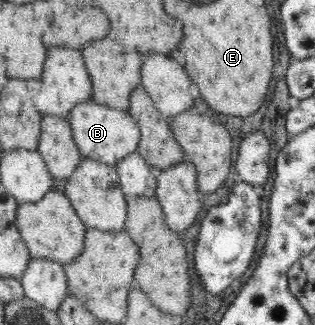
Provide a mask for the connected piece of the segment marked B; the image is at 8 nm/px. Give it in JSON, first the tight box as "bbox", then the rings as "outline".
{"bbox":[67,100,140,166],"outline":[[[93,100],[82,101],[73,106],[67,120],[75,144],[83,157],[115,166],[127,154],[137,151],[140,130],[128,111],[97,104]]]}

